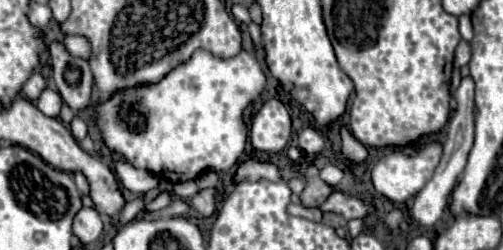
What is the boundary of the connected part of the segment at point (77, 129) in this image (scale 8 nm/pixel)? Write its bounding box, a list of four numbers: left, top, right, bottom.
[70,115,88,141]

